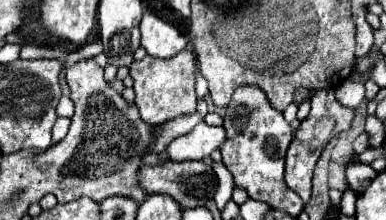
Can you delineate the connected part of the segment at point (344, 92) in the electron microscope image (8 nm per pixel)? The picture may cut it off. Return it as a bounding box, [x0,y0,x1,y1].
[335,72,369,108]

